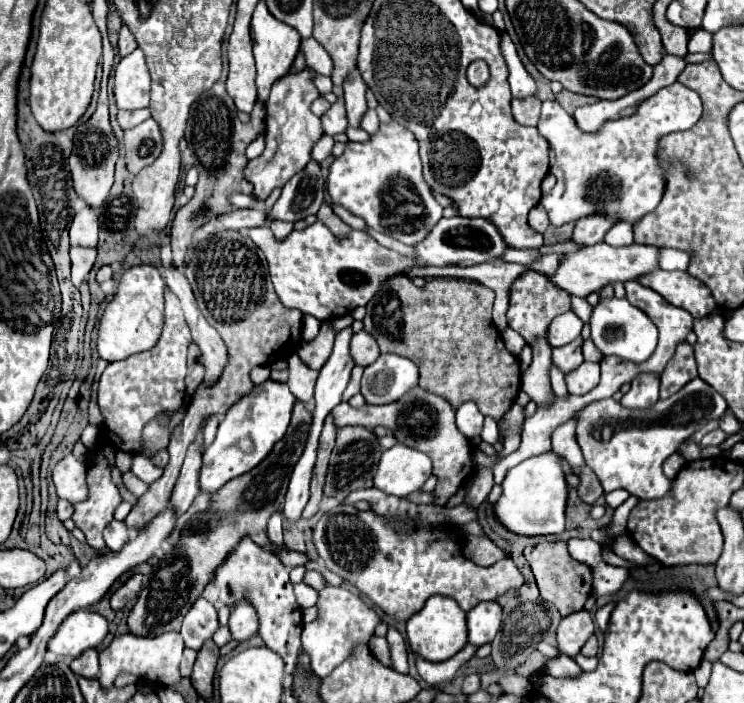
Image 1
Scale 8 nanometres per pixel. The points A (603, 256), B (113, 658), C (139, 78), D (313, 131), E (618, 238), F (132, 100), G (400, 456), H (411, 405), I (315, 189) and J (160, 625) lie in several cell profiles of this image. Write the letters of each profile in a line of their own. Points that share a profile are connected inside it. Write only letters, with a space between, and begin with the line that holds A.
A
B
C F
D
E
G
H
I
J

